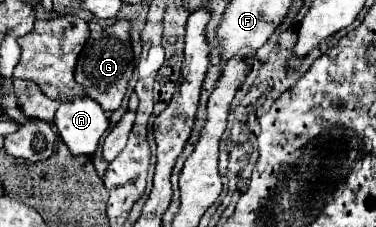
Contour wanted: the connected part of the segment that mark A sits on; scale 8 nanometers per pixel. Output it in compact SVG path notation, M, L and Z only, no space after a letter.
M88 96L64 100L56 110L54 124L62 142L74 156L92 156L108 128L108 116Z

